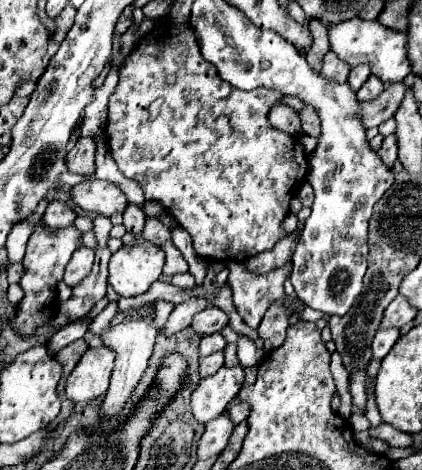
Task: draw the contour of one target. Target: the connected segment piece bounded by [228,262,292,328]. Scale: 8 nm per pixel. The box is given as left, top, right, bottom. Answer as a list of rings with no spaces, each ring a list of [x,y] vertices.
[[[230,262],[228,270],[228,286],[232,288],[238,314],[250,328],[258,328],[270,304],[278,298],[286,298],[284,280],[292,266],[286,264],[284,268],[270,270],[268,274],[256,274],[250,272],[244,262]]]

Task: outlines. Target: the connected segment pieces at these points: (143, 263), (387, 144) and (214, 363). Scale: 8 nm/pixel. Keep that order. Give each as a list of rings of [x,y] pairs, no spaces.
[[[136,238],[134,244],[122,246],[110,258],[108,284],[120,296],[144,294],[152,282],[162,274],[164,252],[156,244],[144,238]]]
[[[392,134],[392,136],[386,136],[384,142],[382,142],[382,146],[376,150],[376,154],[380,156],[380,160],[382,160],[384,164],[388,164],[388,168],[392,168],[394,160],[396,160],[396,156],[398,156],[396,136],[394,136],[394,134]]]
[[[222,352],[200,358],[200,366],[198,366],[200,368],[200,378],[206,378],[206,376],[214,374],[222,364],[224,364],[224,354]]]

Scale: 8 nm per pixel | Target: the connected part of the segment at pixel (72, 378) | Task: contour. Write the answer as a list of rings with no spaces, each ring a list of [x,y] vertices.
[[[88,348],[74,372],[68,376],[66,382],[66,396],[72,402],[90,402],[108,390],[110,374],[114,368],[114,356],[112,348]]]

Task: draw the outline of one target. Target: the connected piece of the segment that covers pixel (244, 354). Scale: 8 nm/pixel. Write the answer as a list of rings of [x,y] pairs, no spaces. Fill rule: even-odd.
[[[238,334],[238,340],[236,340],[236,348],[238,348],[238,360],[240,360],[240,366],[258,366],[264,358],[264,350],[258,350],[254,340],[250,336],[244,336],[244,334]]]

